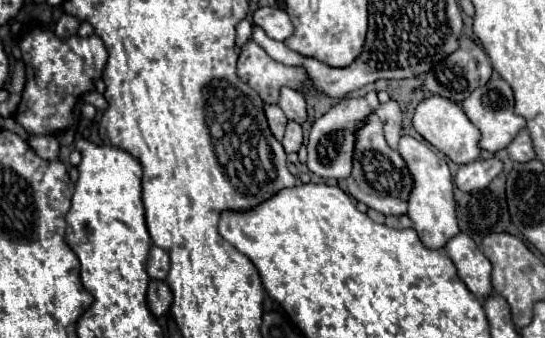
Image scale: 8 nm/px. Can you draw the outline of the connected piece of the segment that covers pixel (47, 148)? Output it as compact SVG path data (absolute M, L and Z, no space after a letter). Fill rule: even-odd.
M30 136L30 146L32 150L46 160L58 160L60 144L54 136Z

